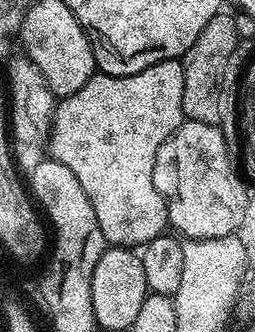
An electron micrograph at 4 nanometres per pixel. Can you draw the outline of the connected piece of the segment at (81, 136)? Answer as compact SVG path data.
M166 58L163 62L153 64L141 72L130 74L129 76L113 76L112 74L96 72L91 75L91 79L84 86L77 88L77 92L73 92L67 98L58 99L55 107L55 115L51 121L51 130L49 137L46 139L45 146L51 149L51 154L49 154L50 161L65 164L65 168L69 168L69 172L73 172L73 176L77 176L77 184L81 184L81 188L85 188L85 196L89 196L89 204L93 204L93 212L97 216L97 224L101 224L104 243L111 246L142 248L168 229L167 200L161 186L159 190L158 184L155 183L155 170L157 171L161 144L169 141L179 131L180 126L185 121L183 117L184 88L185 76L183 75L182 61Z

